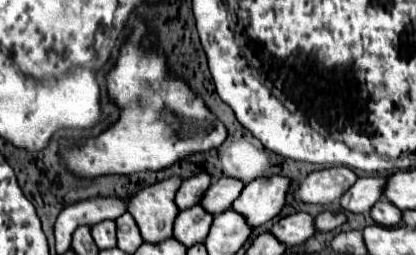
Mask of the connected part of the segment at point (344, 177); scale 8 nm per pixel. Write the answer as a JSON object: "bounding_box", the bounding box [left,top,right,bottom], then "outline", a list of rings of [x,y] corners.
{"bounding_box":[293,167,357,205],"outline":[[[327,167],[309,173],[293,191],[293,197],[301,203],[327,205],[337,201],[353,183],[357,175],[347,167]]]}

